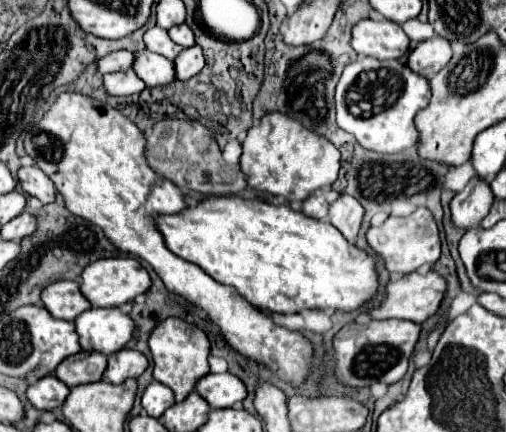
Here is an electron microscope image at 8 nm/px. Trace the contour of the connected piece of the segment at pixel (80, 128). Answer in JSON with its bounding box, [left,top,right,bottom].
[24,92,312,386]

